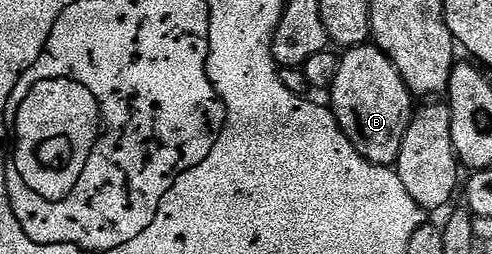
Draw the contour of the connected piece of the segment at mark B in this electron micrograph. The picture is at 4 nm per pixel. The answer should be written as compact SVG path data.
M372 44L348 47L340 55L339 72L335 76L335 84L331 91L331 109L337 119L339 128L351 140L351 144L361 155L377 166L392 167L399 156L399 148L403 148L403 136L409 127L409 120L415 113L414 95L409 93L404 80L399 76L395 64L389 57Z

